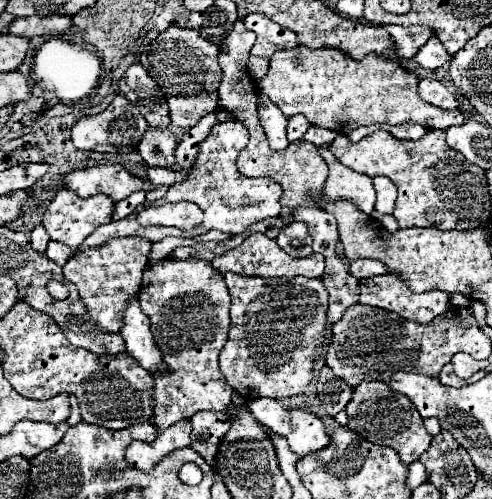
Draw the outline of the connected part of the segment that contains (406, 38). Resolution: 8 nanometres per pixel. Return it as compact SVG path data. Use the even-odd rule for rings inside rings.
M382 26L384 30L388 30L396 54L402 58L412 58L418 48L430 38L434 36L434 32L426 26L410 26L410 28L402 28L402 26Z

